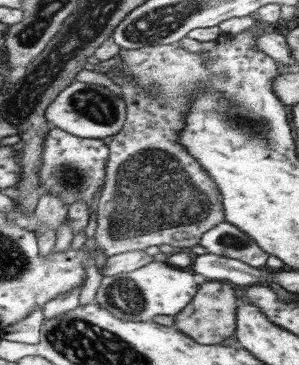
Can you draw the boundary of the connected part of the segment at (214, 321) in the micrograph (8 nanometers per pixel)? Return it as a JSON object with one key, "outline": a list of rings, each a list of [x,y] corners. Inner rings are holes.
{"outline":[[[204,282],[190,305],[175,316],[175,328],[202,345],[218,345],[234,337],[237,331],[238,297],[230,282]]]}

